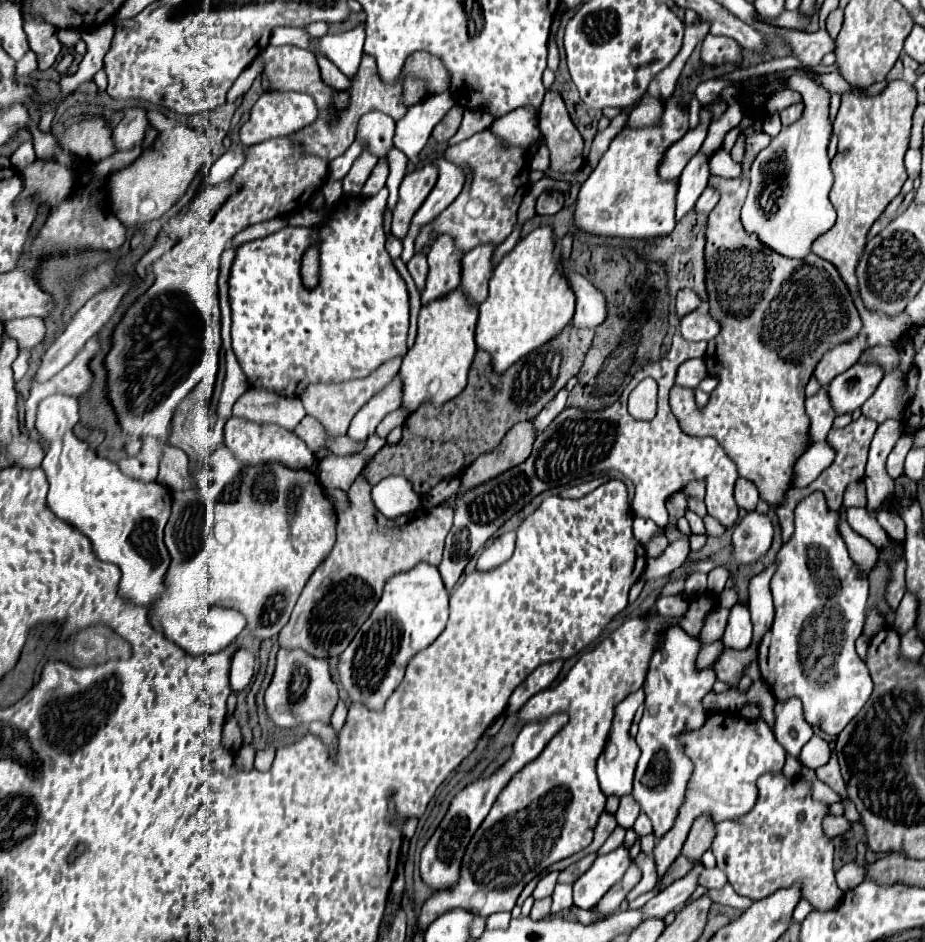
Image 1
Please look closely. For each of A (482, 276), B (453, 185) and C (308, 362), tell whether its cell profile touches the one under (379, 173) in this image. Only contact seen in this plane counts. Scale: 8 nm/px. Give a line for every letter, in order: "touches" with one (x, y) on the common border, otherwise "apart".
A: apart
B: apart
C: touches (374, 194)

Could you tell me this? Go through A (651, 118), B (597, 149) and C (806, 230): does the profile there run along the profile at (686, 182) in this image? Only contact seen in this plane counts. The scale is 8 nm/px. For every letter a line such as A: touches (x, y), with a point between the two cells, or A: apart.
A: apart
B: apart
C: apart

